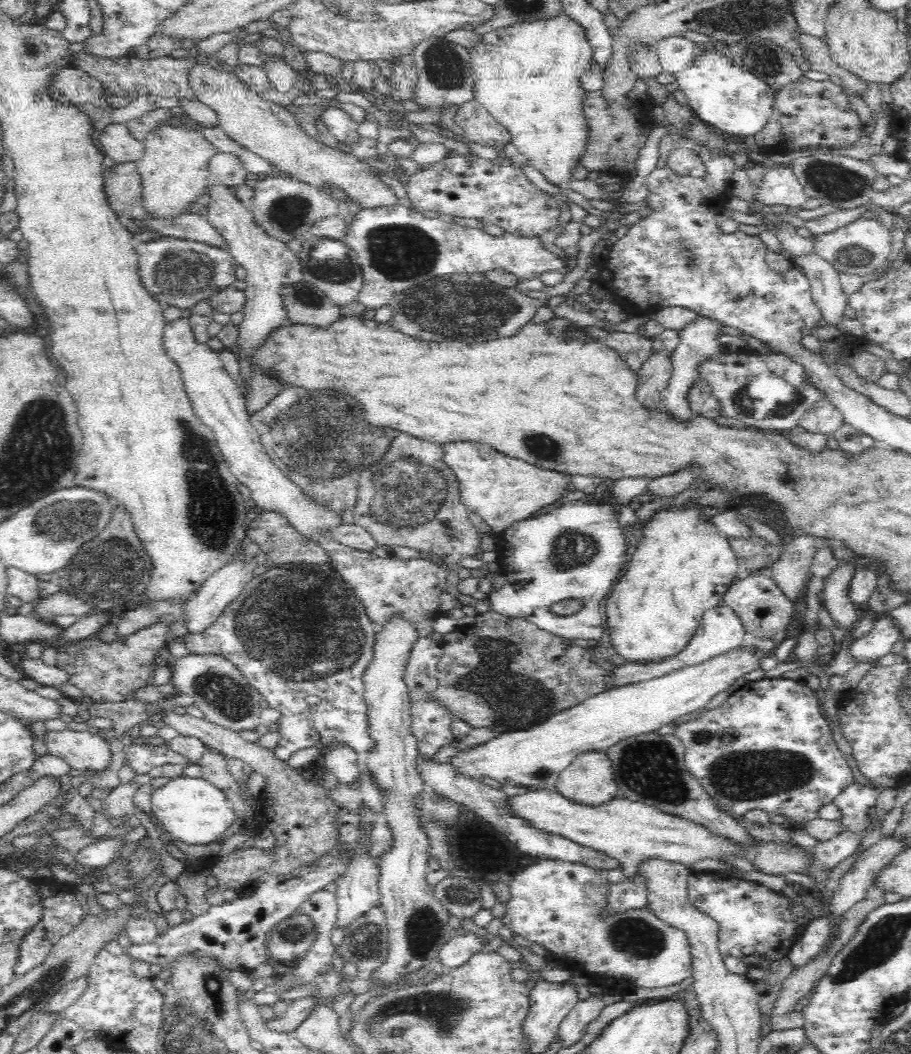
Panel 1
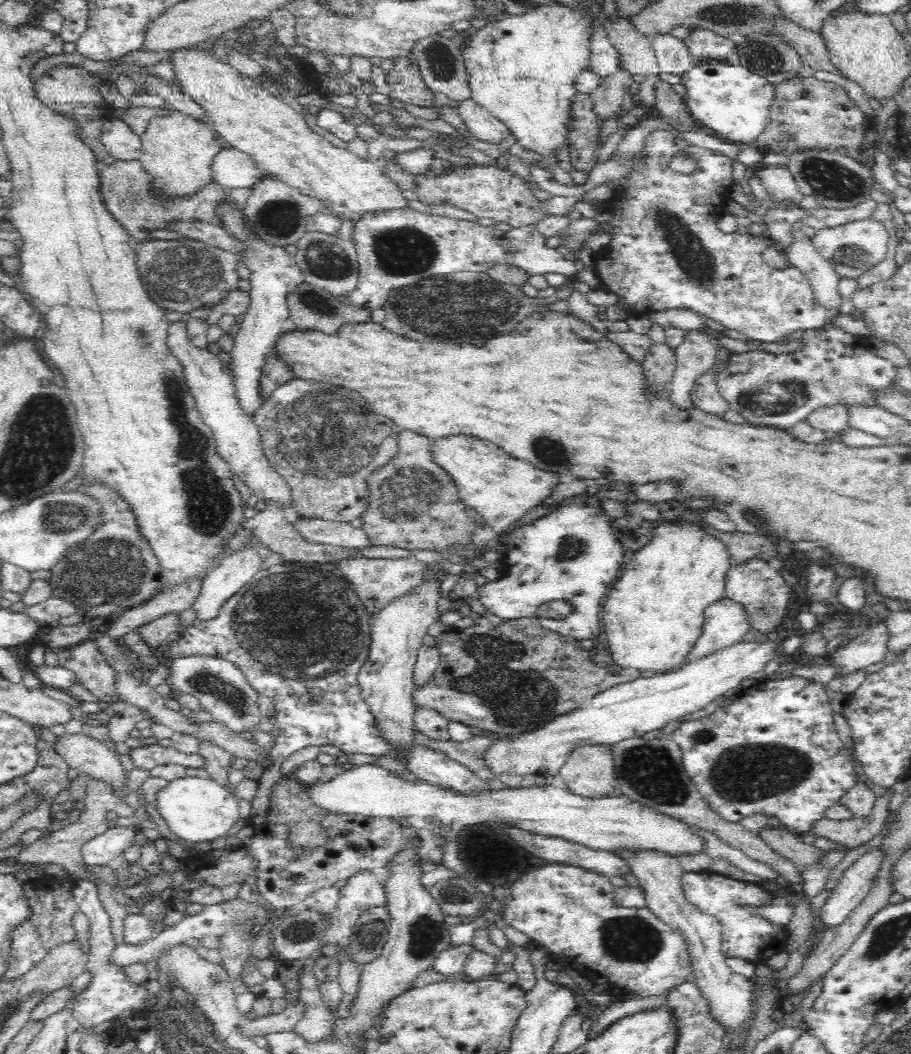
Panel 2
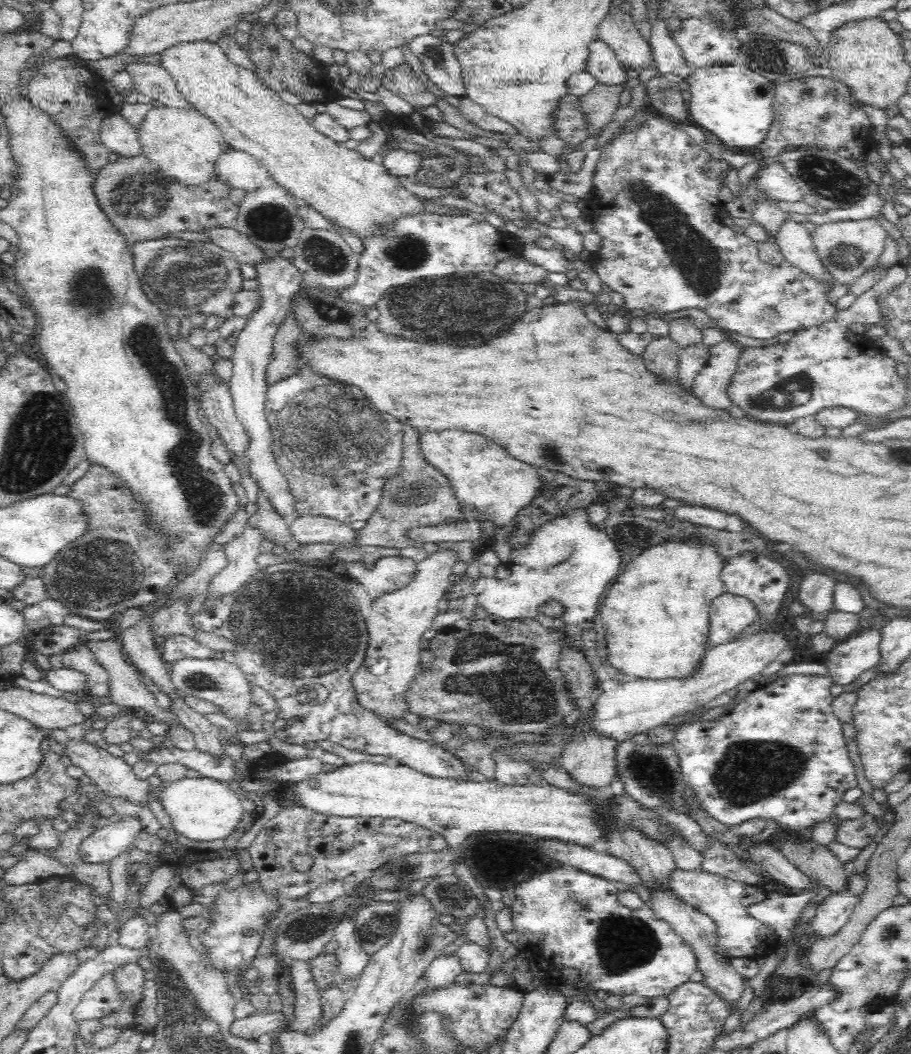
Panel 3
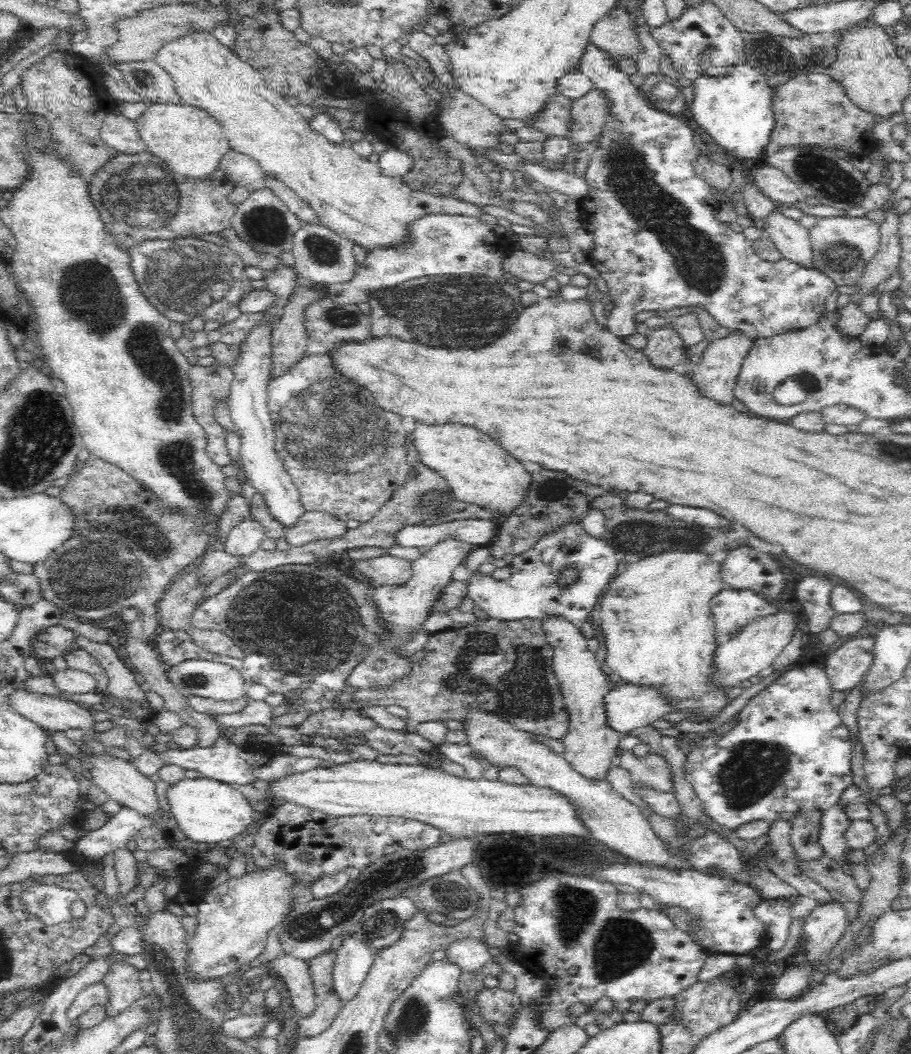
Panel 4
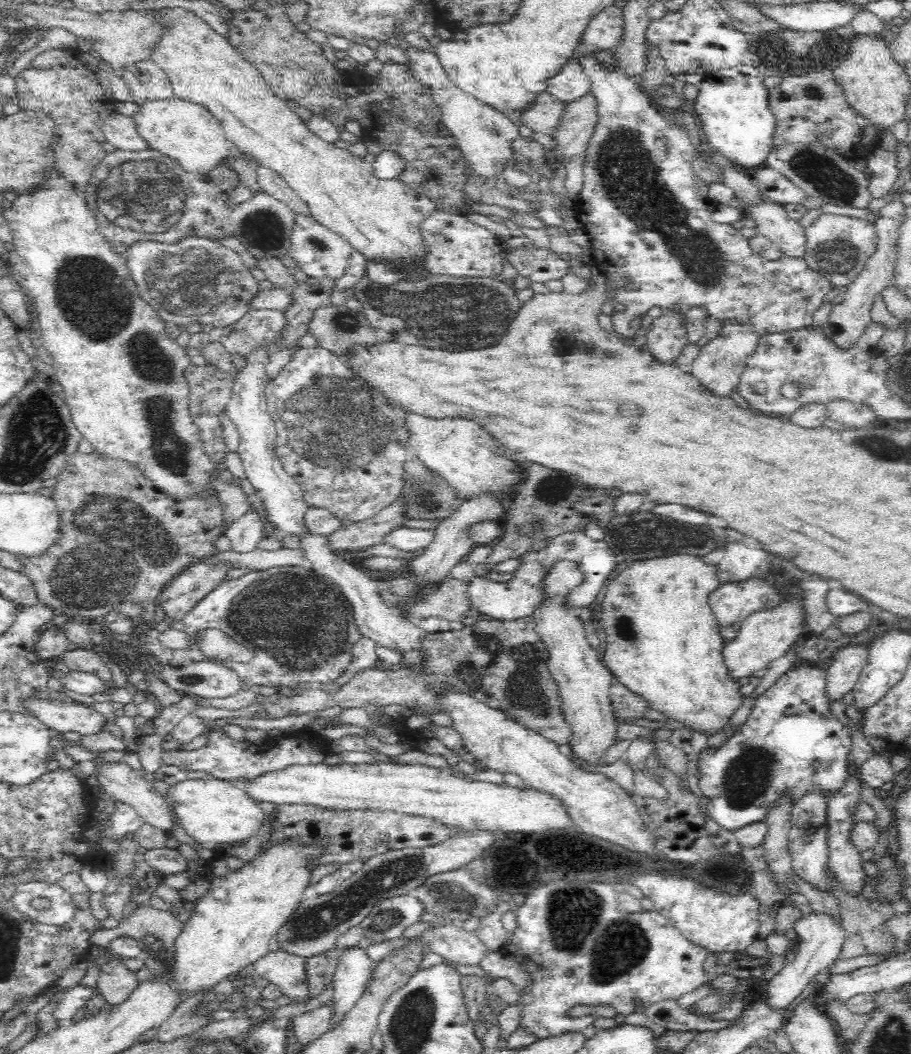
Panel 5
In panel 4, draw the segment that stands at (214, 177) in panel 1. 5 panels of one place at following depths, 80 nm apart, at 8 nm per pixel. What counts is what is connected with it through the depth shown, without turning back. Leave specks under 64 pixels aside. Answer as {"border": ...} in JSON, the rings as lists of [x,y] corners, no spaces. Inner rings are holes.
{"border":[[[232,148],[222,156],[218,168],[228,173],[235,185],[241,185],[250,193],[264,187],[265,173],[259,164],[250,158],[241,157],[239,152]]]}

